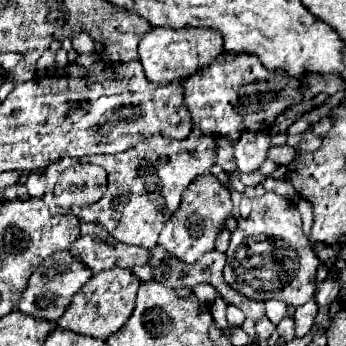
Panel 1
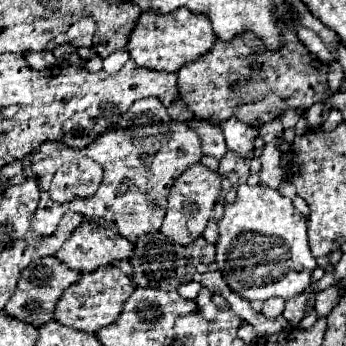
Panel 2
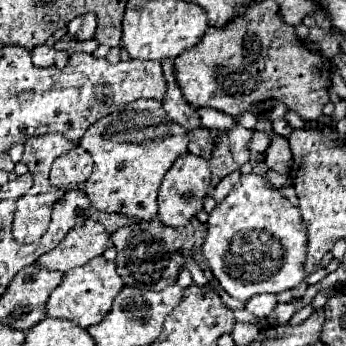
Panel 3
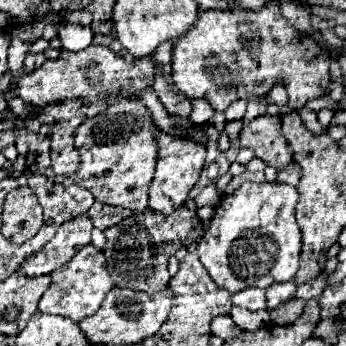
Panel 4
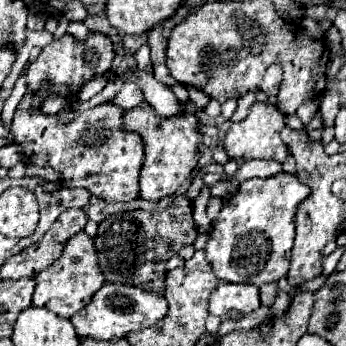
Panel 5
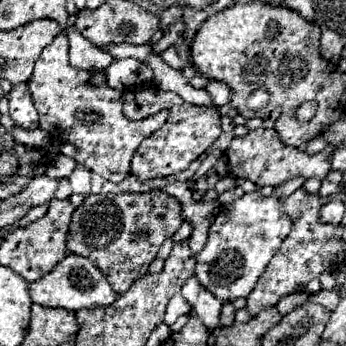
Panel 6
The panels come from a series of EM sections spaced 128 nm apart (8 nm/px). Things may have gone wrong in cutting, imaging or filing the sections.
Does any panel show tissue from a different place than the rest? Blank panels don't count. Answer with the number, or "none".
none

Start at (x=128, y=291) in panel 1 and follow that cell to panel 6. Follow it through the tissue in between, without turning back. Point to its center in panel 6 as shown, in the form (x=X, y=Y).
(x=33, y=251)

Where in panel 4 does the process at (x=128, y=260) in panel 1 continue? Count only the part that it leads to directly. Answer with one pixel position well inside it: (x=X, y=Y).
(x=72, y=234)

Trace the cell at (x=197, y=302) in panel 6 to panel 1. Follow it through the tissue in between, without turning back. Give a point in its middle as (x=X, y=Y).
(x=276, y=310)

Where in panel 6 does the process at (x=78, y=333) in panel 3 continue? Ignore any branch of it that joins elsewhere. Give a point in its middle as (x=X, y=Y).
(x=0, y=298)

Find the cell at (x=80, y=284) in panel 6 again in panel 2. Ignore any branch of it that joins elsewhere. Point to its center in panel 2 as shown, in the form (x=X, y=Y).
(x=147, y=320)

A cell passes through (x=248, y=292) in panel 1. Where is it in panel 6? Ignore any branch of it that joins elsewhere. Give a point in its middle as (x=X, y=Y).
(x=243, y=238)

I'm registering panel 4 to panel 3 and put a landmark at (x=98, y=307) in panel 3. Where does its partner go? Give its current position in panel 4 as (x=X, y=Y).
(x=98, y=307)

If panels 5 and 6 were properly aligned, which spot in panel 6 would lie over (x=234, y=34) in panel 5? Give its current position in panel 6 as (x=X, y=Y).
(x=267, y=54)

